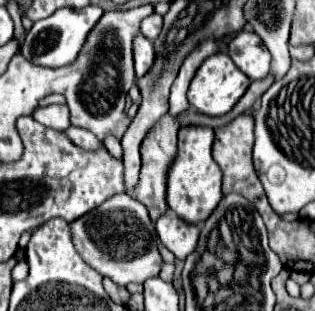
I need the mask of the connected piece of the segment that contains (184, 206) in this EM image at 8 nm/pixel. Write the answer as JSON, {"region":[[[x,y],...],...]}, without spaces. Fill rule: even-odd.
{"region":[[[182,126],[178,132],[178,154],[168,168],[166,200],[168,206],[186,222],[204,222],[222,198],[222,170],[212,158],[214,130],[208,126]]]}

